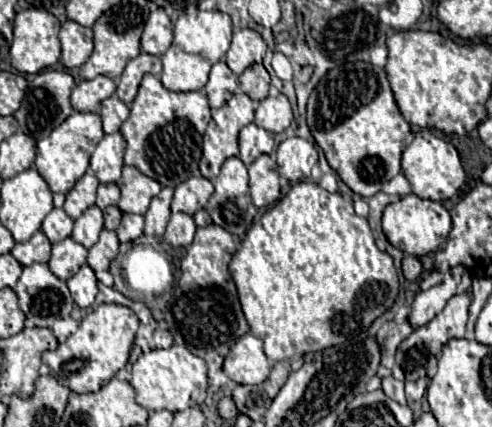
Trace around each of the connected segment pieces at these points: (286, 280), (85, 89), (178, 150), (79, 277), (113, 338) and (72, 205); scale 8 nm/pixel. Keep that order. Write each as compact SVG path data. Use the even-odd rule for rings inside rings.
M300 182L300 184L292 186L292 190L284 198L280 198L256 224L252 224L248 228L246 238L244 238L240 250L232 256L230 274L232 274L234 282L236 282L238 296L240 296L240 304L242 304L244 316L248 320L248 326L264 342L264 352L266 352L266 356L272 362L288 360L292 356L302 356L306 352L320 352L320 350L326 350L326 348L344 344L346 340L352 340L360 332L368 330L370 324L378 316L382 316L386 310L392 308L392 304L398 298L398 286L400 286L398 284L398 272L394 268L394 260L392 260L392 256L388 252L378 250L378 246L374 242L374 236L372 236L372 230L368 226L368 220L362 218L362 216L358 216L354 212L350 200L344 200L338 192L336 194L330 194L330 192L326 192L324 188L320 188L318 184L312 184L312 182Z
M108 76L82 80L72 90L72 108L78 112L100 112L100 102L116 92L116 84Z
M146 74L130 106L130 116L120 128L120 134L128 142L124 164L138 168L142 174L170 188L190 176L200 176L198 162L202 156L202 136L208 122L210 106L204 90L170 92L162 86L158 76Z
M84 264L78 274L74 274L70 280L68 280L68 288L72 292L72 298L74 302L80 306L80 308L88 308L92 306L96 294L98 294L98 280L94 276L94 270Z
M100 304L80 322L80 328L72 336L68 336L66 342L62 342L52 352L44 352L42 360L52 370L52 376L72 392L96 392L106 382L110 382L110 378L116 376L118 370L126 366L130 350L134 346L136 330L138 318L130 308L118 304Z
M88 170L78 182L76 186L66 194L66 202L64 202L64 210L68 216L72 216L74 220L96 202L96 190L98 190L98 178L92 174L92 170Z

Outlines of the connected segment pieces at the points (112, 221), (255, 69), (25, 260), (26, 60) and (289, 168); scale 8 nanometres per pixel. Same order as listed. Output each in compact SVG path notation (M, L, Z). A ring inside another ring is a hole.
M108 206L108 210L104 210L104 226L108 230L116 230L116 226L120 226L120 218L122 212L118 206Z
M252 64L250 68L244 70L244 74L240 74L240 90L248 94L254 102L264 100L268 96L268 88L270 88L270 74L262 64Z
M36 232L28 242L16 244L12 248L12 256L22 264L22 266L30 266L34 262L46 264L50 260L50 242L46 238L44 232Z
M28 8L16 14L14 20L14 42L10 46L10 64L22 74L36 74L44 68L50 68L60 58L60 40L58 40L60 22L46 10Z
M286 138L278 146L278 166L280 176L288 178L292 184L310 178L312 168L318 162L318 152L314 144L304 138Z

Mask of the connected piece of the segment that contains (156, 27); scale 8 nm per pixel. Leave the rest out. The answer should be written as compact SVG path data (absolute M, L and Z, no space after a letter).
M158 8L156 12L150 14L144 26L142 50L154 56L162 56L170 44L172 44L172 22L168 14L162 8Z

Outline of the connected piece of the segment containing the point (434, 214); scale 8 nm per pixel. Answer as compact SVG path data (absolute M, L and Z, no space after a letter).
M408 194L398 202L386 206L382 216L382 230L392 246L400 248L404 254L412 254L420 258L430 252L436 252L446 242L448 232L452 230L452 218L440 202L432 202L418 198L416 194Z

